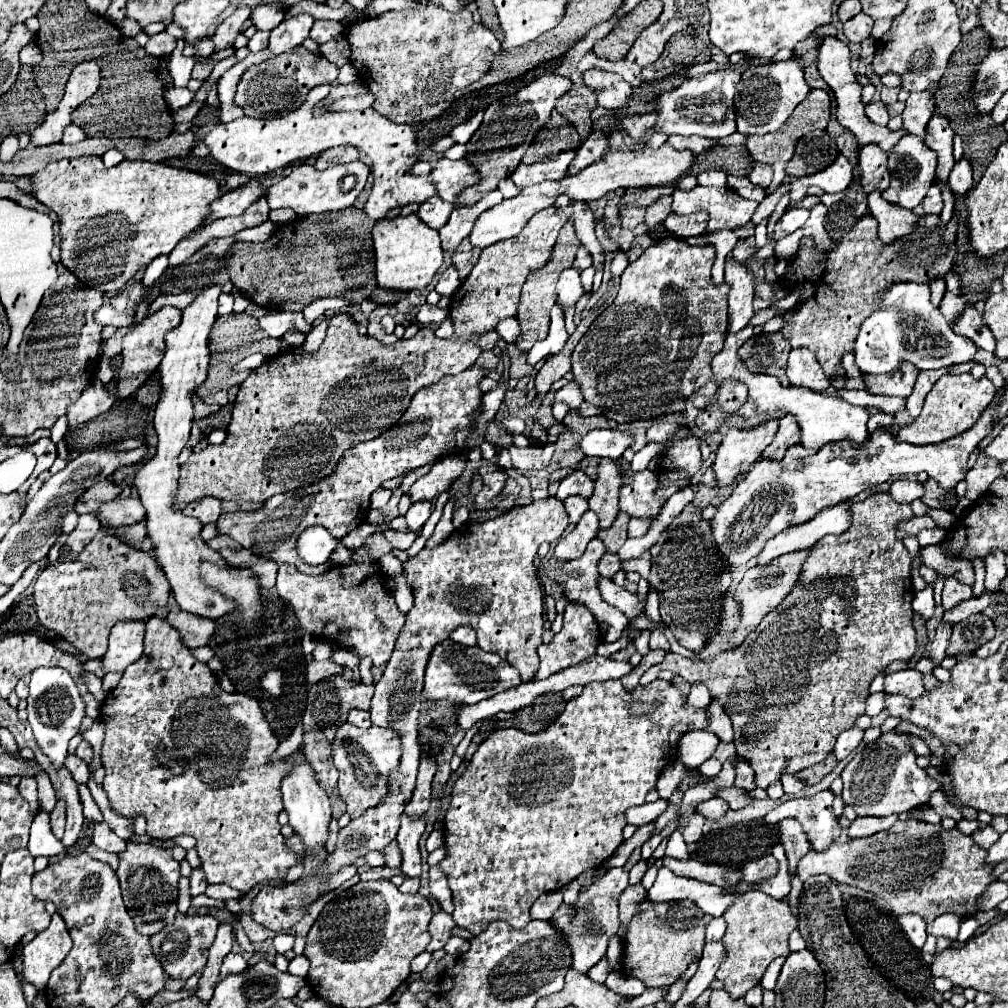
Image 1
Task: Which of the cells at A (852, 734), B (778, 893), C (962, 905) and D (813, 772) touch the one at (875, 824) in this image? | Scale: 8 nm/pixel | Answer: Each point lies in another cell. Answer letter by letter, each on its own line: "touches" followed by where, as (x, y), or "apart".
A: apart
B: apart
C: touches (876, 832)
D: apart

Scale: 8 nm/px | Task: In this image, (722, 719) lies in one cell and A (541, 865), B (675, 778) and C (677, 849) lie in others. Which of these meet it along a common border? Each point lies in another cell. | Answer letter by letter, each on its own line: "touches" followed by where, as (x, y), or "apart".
A: touches (709, 717)
B: apart
C: apart

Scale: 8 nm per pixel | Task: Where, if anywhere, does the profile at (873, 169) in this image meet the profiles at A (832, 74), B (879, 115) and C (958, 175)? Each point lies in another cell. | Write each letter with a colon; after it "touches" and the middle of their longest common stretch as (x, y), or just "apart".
A: touches (876, 145)
B: apart
C: apart

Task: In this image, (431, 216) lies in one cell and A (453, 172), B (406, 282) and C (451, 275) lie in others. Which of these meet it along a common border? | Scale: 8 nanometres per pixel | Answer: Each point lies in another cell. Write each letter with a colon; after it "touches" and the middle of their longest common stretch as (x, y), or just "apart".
A: touches (444, 199)
B: touches (425, 223)
C: apart

